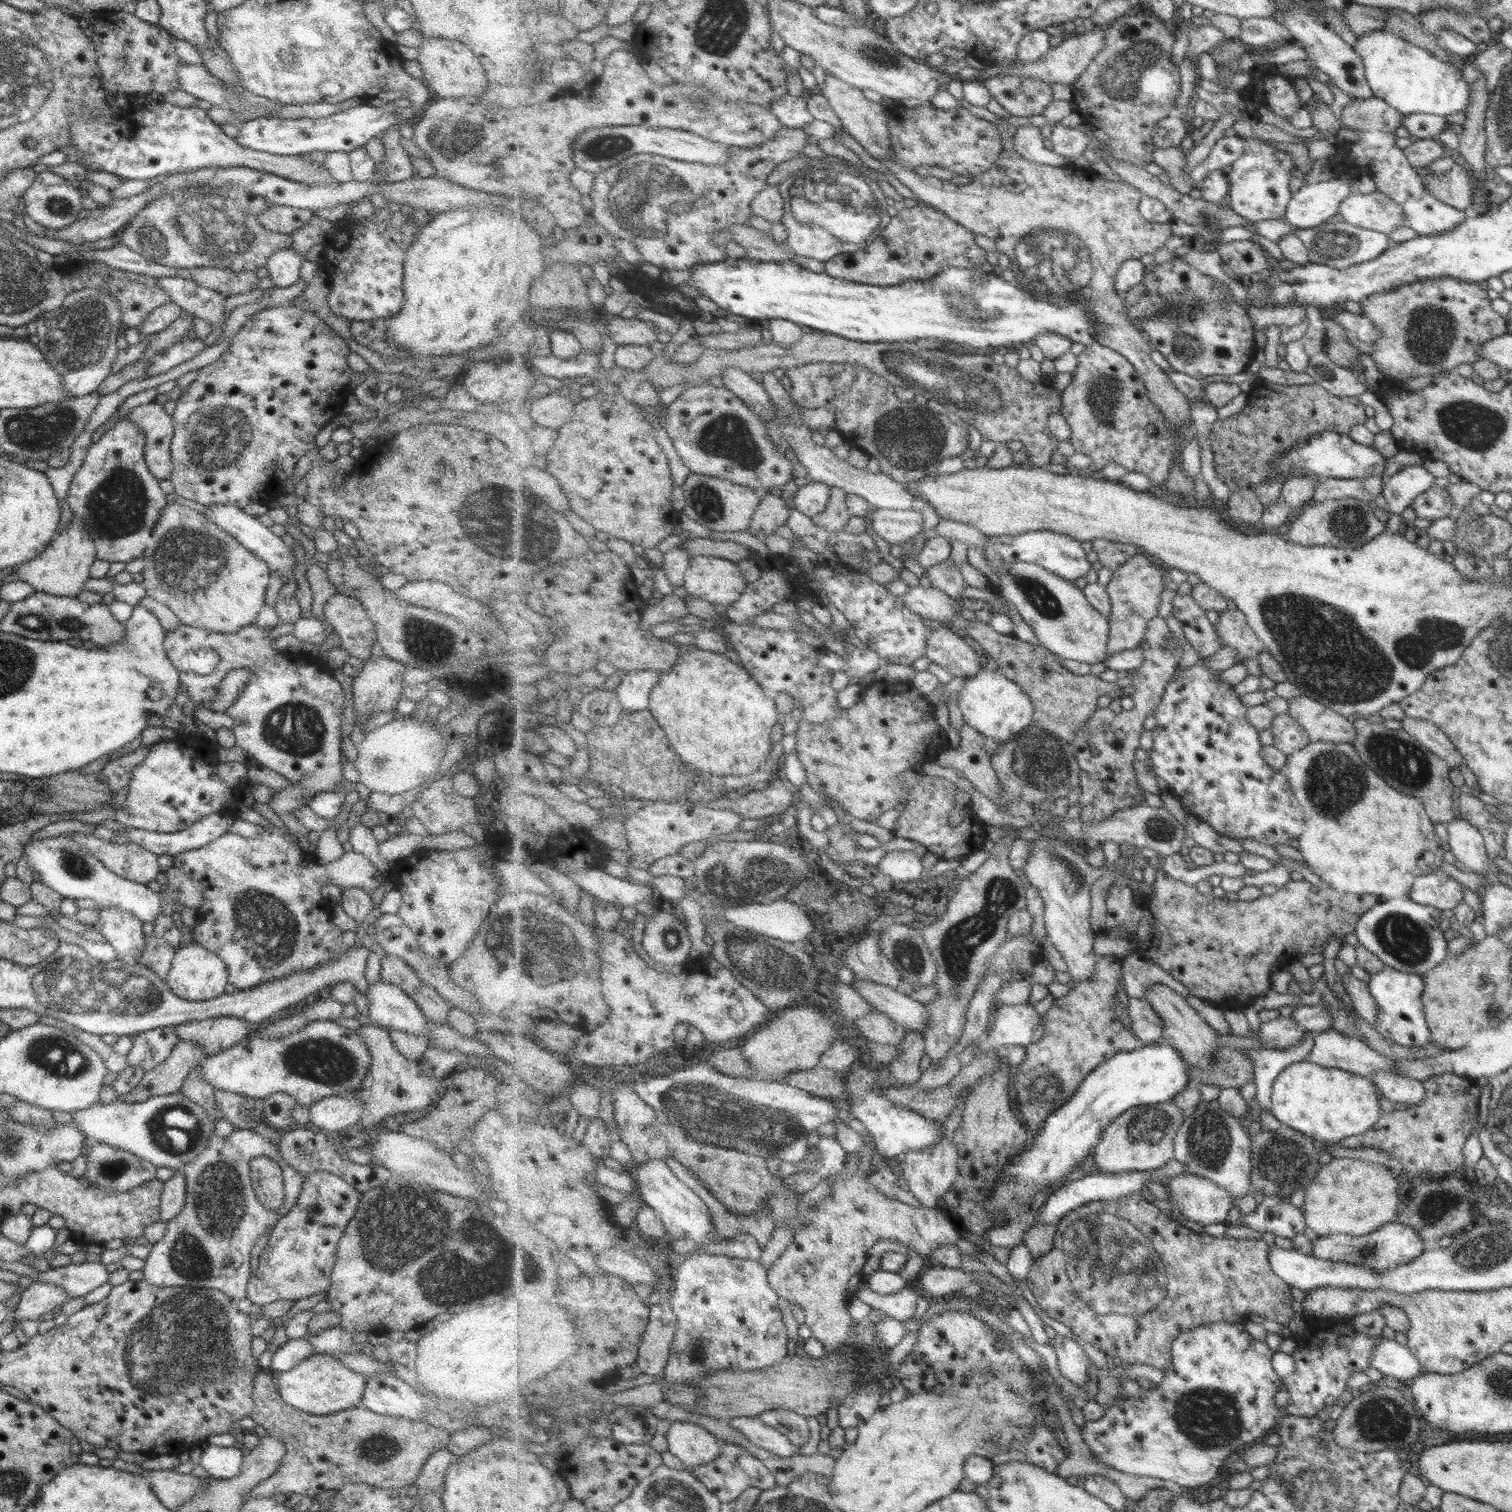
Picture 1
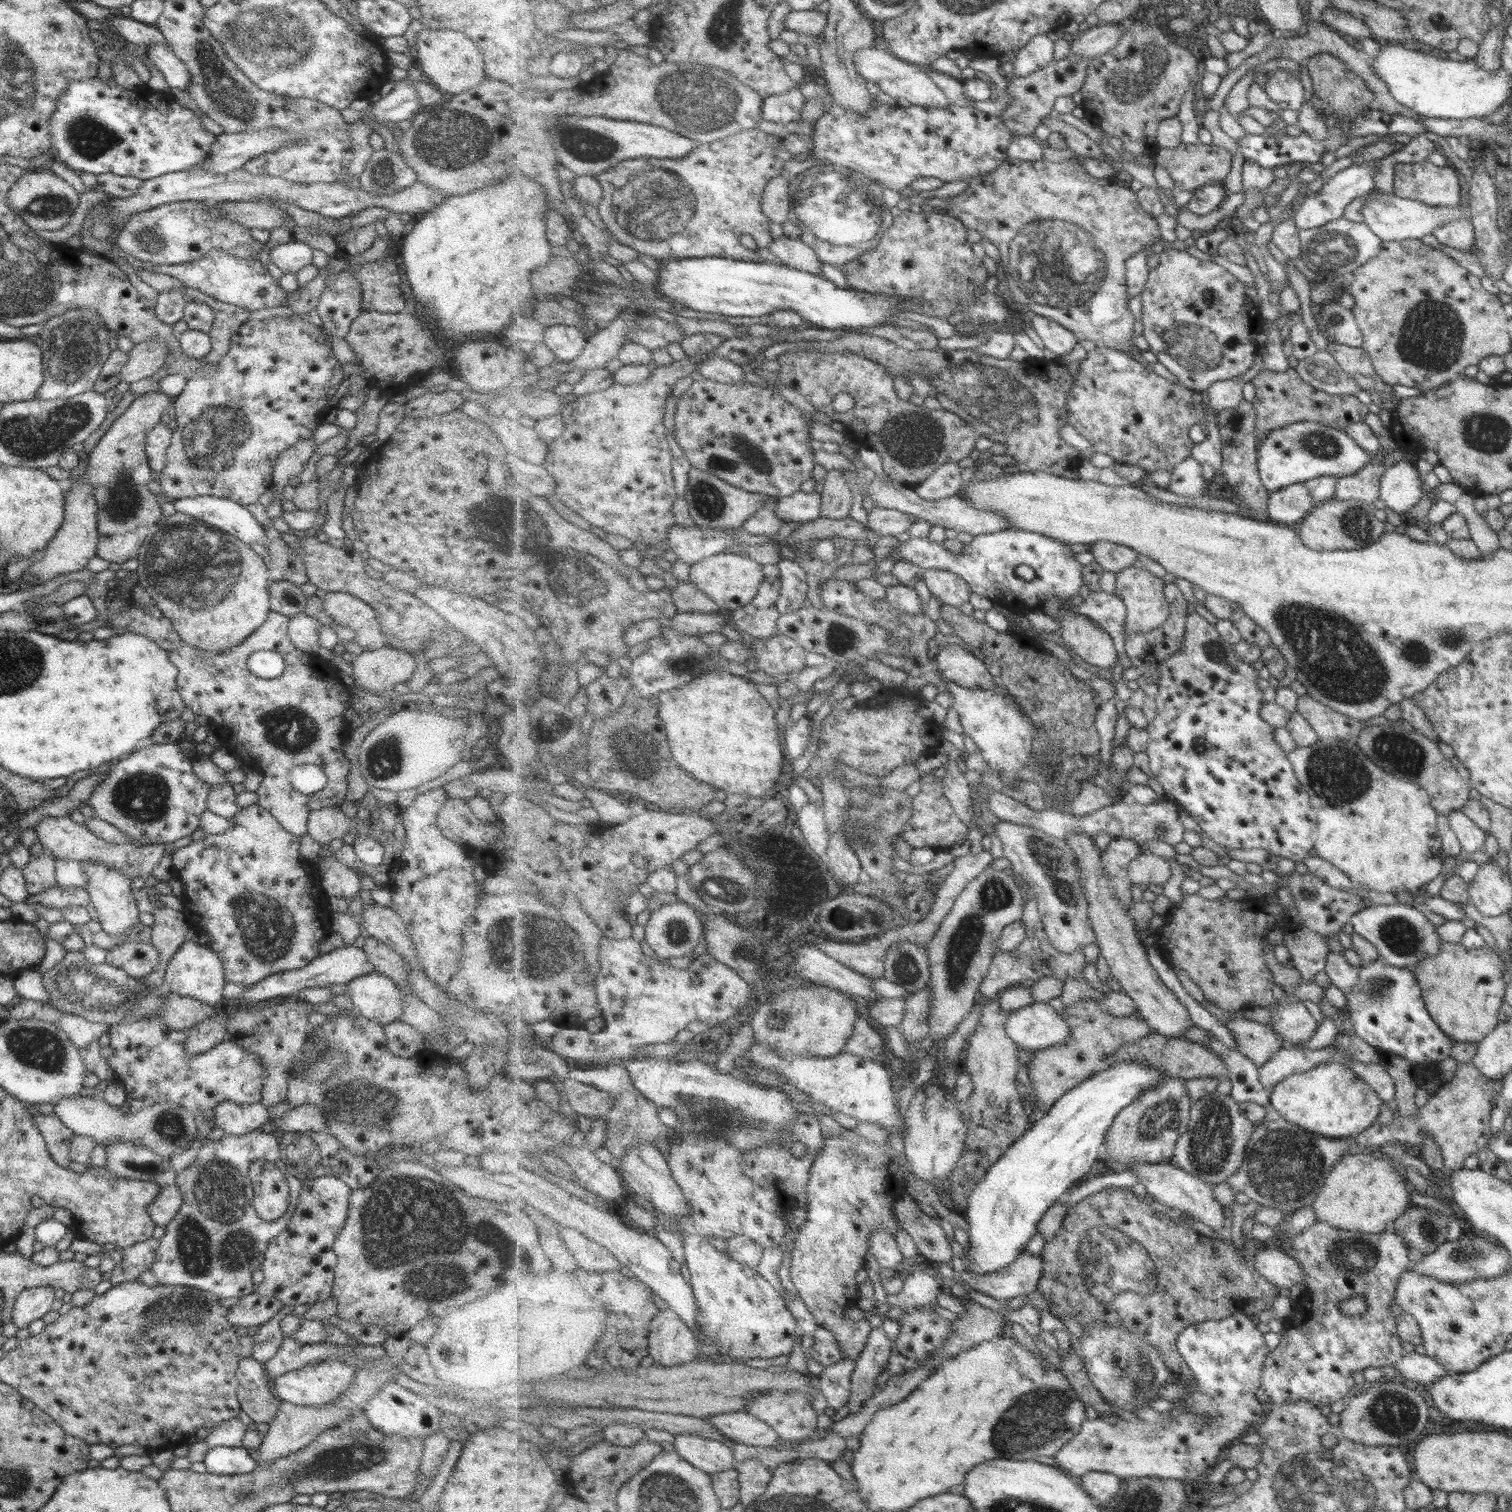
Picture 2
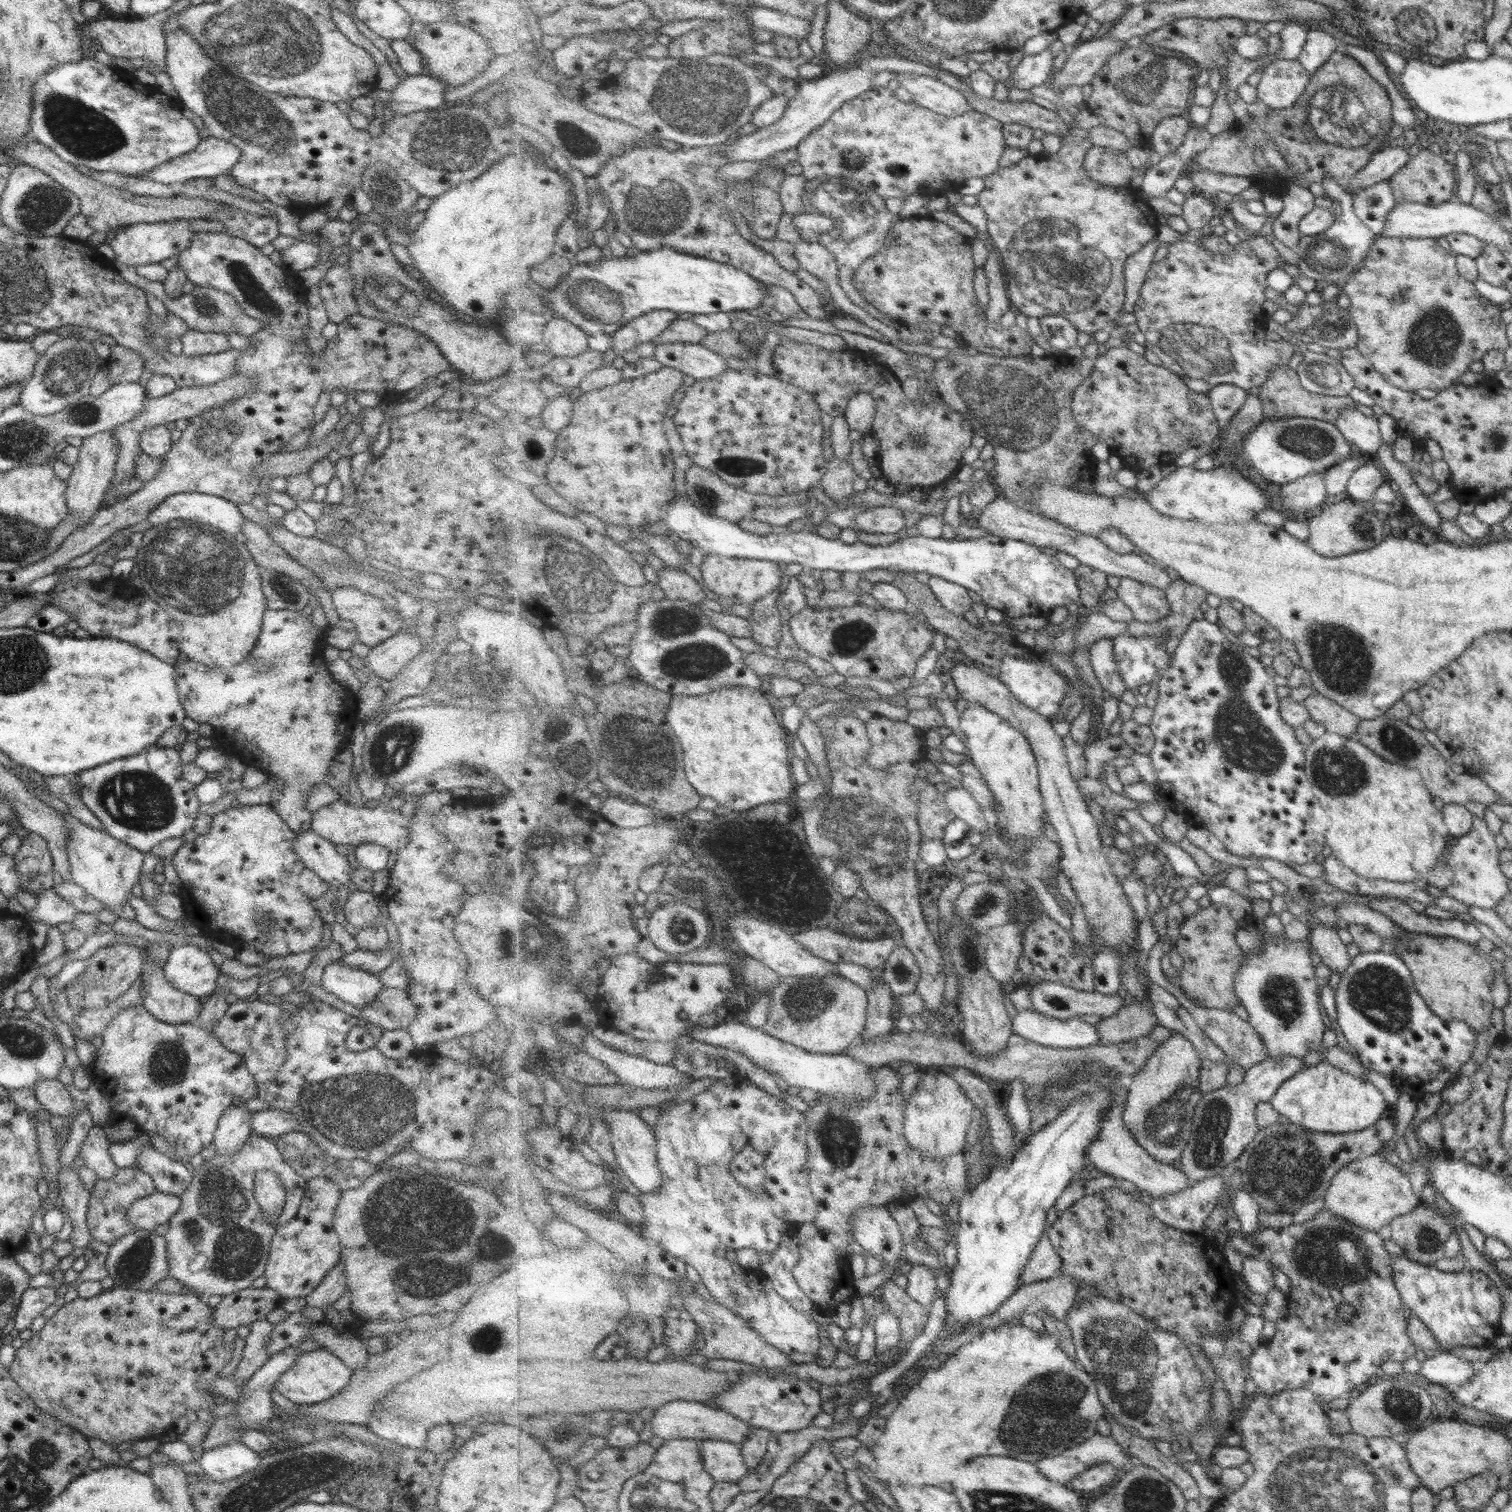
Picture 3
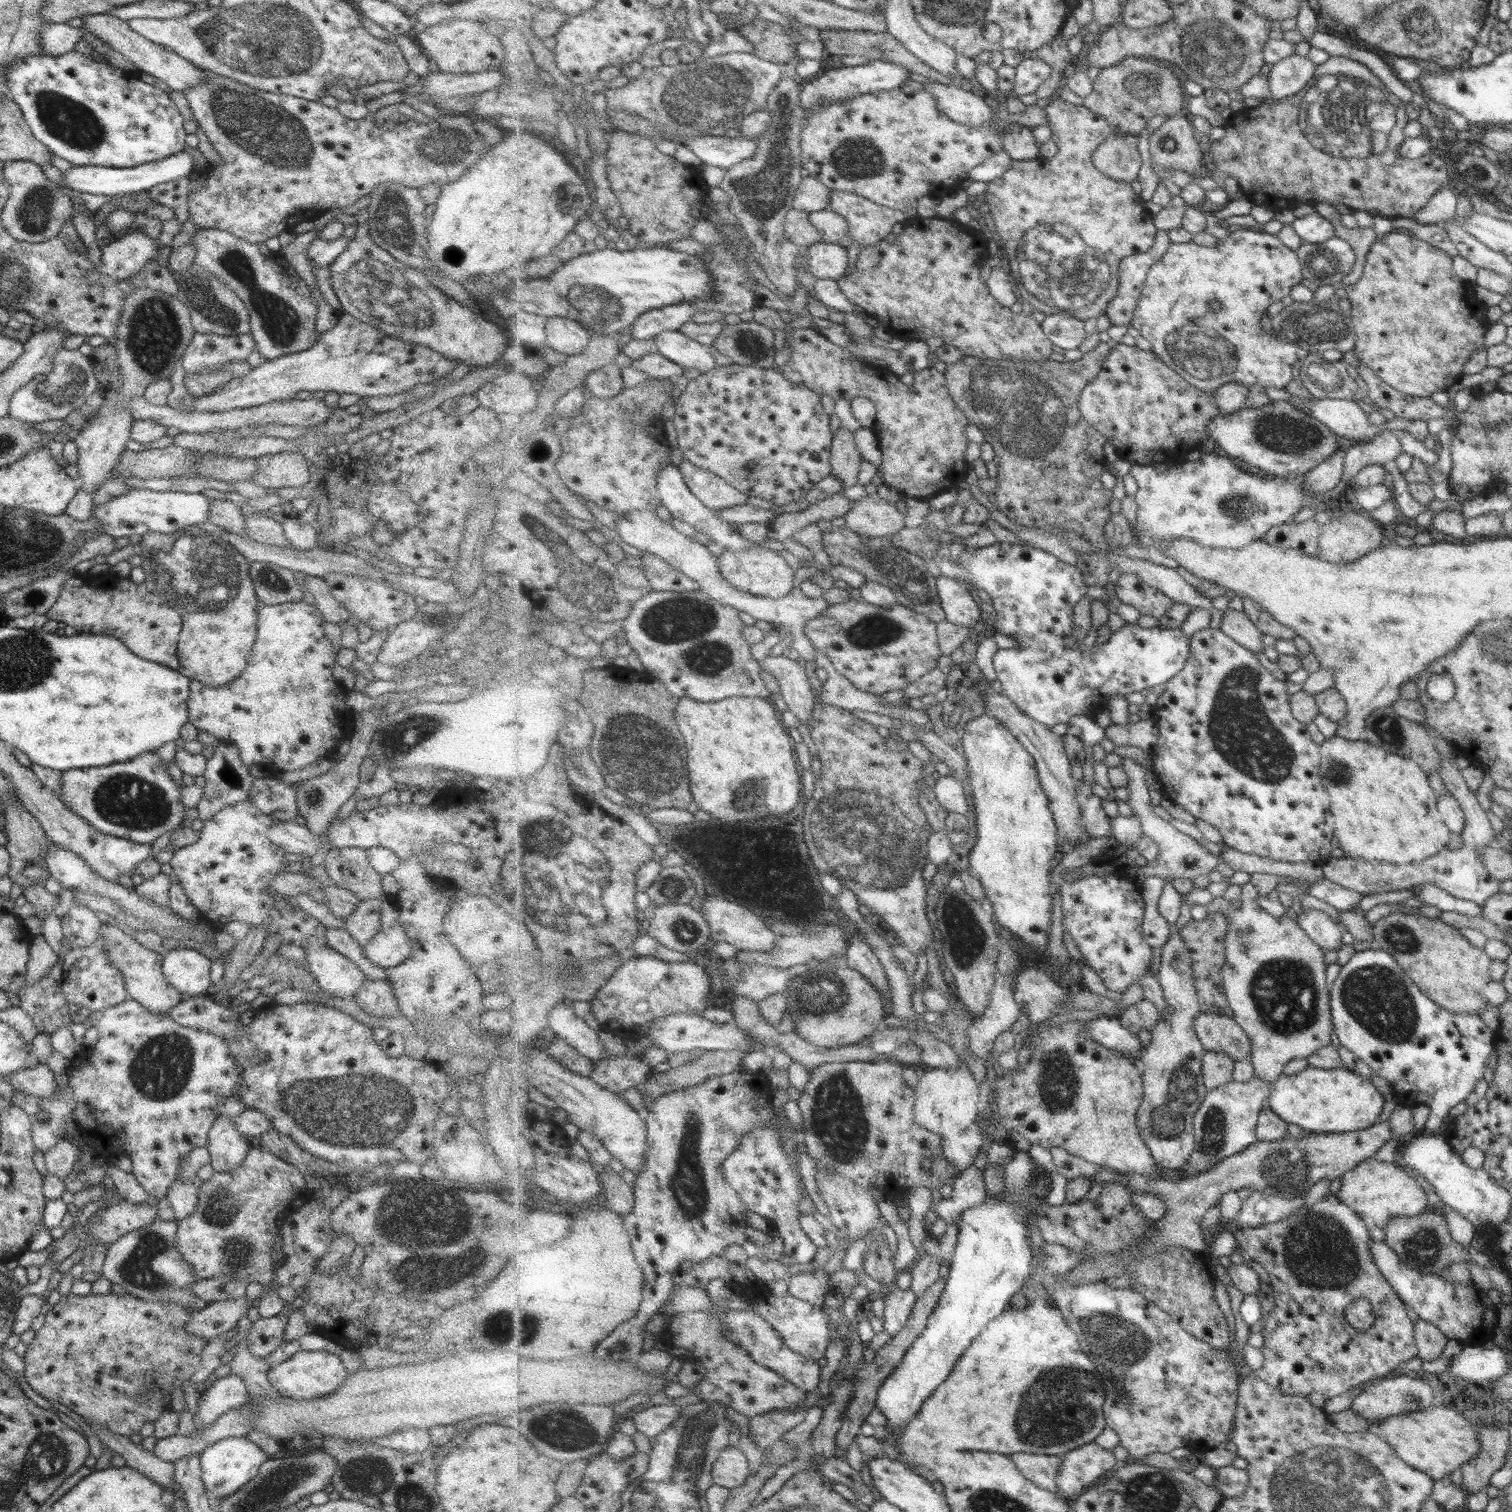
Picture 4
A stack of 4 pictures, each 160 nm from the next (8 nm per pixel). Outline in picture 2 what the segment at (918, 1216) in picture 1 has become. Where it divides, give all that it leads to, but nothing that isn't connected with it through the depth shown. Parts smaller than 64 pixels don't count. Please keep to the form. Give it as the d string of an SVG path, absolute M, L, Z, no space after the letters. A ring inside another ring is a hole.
M855 1129L842 1134L842 1138L831 1134L830 1138L827 1138L823 1152L815 1160L808 1188L809 1217L807 1223L801 1228L801 1235L796 1240L796 1250L792 1251L790 1276L816 1320L822 1327L837 1334L845 1354L844 1359L858 1360L867 1347L874 1329L870 1322L852 1320L847 1316L847 1308L860 1294L857 1277L860 1270L865 1268L868 1258L871 1257L869 1244L875 1230L886 1225L896 1235L896 1232L905 1229L905 1226L896 1218L895 1206L905 1191L906 1175L910 1174L916 1177L904 1153L899 1153L889 1144L880 1146L878 1141L868 1142Z

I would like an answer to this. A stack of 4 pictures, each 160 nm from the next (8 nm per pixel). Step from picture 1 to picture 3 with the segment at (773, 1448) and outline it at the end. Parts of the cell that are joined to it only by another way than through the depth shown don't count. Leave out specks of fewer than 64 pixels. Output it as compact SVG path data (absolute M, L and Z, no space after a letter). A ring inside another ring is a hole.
M679 1400L669 1402L656 1410L651 1420L653 1432L663 1439L710 1439L730 1441L740 1445L749 1439L753 1424L738 1418L720 1407L719 1410L700 1401Z

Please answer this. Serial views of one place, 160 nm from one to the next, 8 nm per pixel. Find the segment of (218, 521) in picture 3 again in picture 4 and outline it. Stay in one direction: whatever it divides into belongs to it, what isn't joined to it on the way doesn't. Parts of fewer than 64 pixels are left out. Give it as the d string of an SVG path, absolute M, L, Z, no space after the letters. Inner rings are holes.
M132 487L126 494L114 497L106 504L95 506L92 517L102 531L112 539L141 536L148 532L173 535L194 525L210 522L210 504L212 500L201 493L184 493L176 491L154 491L146 488Z

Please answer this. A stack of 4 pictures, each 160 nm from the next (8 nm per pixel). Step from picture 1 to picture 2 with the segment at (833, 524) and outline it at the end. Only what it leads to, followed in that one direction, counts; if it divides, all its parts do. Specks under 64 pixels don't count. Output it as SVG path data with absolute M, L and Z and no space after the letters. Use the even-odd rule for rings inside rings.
M832 469L822 483L824 486L822 515L836 520L850 517L854 506L854 492L842 470Z

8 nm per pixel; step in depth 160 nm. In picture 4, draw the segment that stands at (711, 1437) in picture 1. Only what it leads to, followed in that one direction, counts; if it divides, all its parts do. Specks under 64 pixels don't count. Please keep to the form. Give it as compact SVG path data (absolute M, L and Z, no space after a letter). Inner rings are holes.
M729 1446L722 1451L713 1475L715 1476L715 1484L725 1486L725 1488L736 1489L745 1486L752 1476L750 1462L738 1446Z

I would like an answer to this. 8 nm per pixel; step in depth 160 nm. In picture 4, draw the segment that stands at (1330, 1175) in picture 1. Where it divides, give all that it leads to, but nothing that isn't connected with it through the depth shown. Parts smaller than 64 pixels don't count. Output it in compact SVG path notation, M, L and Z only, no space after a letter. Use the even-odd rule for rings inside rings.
M1374 1157L1366 1158L1347 1170L1336 1195L1341 1203L1352 1207L1360 1218L1380 1228L1383 1228L1392 1216L1412 1217L1429 1209L1427 1194L1412 1175L1395 1162L1378 1161Z

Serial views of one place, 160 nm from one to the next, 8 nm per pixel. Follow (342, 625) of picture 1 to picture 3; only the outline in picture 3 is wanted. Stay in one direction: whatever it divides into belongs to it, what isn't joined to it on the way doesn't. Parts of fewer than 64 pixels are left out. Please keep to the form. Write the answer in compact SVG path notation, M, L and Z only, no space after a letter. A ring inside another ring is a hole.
M350 586L331 592L335 612L340 619L353 622L360 643L374 648L402 631L400 618L384 601Z

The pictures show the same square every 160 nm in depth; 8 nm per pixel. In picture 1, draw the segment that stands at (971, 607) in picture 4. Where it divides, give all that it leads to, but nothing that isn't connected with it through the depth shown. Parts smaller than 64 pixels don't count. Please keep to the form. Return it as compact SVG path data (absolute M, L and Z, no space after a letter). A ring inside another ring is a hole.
M948 560L932 566L928 573L934 587L948 593L954 599L963 600L962 595L968 587L968 582L966 582L964 574L960 572L958 563Z

